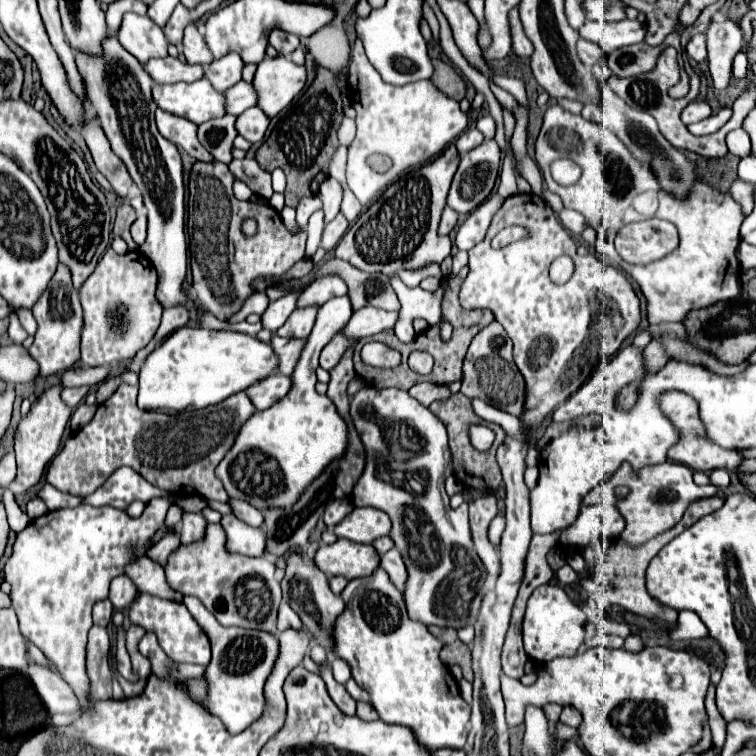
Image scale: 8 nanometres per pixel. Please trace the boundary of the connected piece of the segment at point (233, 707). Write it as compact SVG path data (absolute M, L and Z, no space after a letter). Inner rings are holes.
M184 598L190 614L198 620L198 626L204 628L204 634L210 638L212 644L212 662L206 668L208 678L208 700L202 704L208 712L214 712L224 726L238 734L246 730L250 724L262 718L266 708L264 684L272 674L276 658L280 654L278 638L274 634L262 630L246 630L246 628L224 628L220 626L214 616L206 610L206 606L198 598ZM236 640L236 644L232 644Z

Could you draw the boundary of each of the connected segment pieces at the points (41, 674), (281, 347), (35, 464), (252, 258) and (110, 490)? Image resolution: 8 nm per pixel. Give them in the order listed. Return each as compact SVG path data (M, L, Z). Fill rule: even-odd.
M30 664L30 670L26 674L30 676L40 700L50 714L74 714L80 710L80 702L74 690L64 684L56 672L38 664Z
M274 336L272 338L272 348L276 352L276 356L280 356L280 368L278 372L284 374L284 376L292 376L296 364L298 364L298 358L304 350L308 340L296 340L296 338L280 338L280 336Z
M62 384L46 388L44 394L32 404L30 412L18 424L16 438L14 438L14 450L16 450L16 462L18 462L18 476L8 486L14 496L16 494L24 494L28 488L32 488L34 484L40 482L46 466L50 464L50 460L56 456L56 452L60 448L62 434L64 434L66 424L68 424L68 420L72 416L72 408L62 400L60 394L62 394Z
M194 162L190 170L188 180L188 252L190 252L190 270L192 270L192 288L196 290L198 302L204 304L218 320L228 320L232 314L236 314L244 302L256 292L252 288L252 282L256 278L282 278L298 260L304 258L306 248L306 232L292 234L282 224L280 214L266 202L242 202L234 196L232 184L234 176L228 170L226 164L204 164ZM244 218L256 218L258 222L258 234L254 238L246 238L240 232L240 222Z
M118 468L106 482L100 486L94 494L85 497L83 503L94 506L116 506L120 510L126 510L134 500L142 500L144 504L150 502L156 496L164 496L170 502L174 502L174 494L160 490L146 482L138 472L132 468Z

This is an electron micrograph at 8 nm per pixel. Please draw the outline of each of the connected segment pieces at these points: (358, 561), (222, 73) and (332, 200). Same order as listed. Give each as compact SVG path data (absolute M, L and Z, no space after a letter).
M338 538L334 544L322 544L314 562L328 578L340 574L346 580L354 580L370 576L380 566L380 554L372 544Z
M230 52L228 56L214 60L206 66L206 78L218 92L224 92L242 80L242 68L244 60L240 58L240 54Z
M326 180L318 192L318 198L324 202L324 224L332 222L332 218L336 218L338 210L340 210L340 202L342 202L342 188L336 180Z

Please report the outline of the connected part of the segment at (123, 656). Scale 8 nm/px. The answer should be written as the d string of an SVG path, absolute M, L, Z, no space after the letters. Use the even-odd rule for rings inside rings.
M123 625L118 627L116 638L117 670L127 680L135 682L138 676L132 670L131 659L126 649L126 635Z

